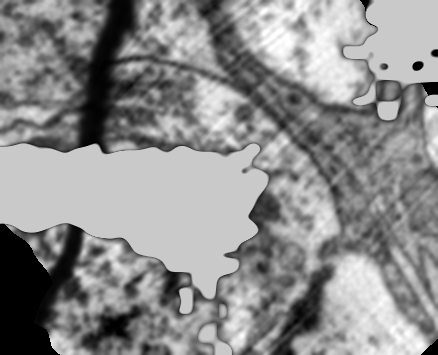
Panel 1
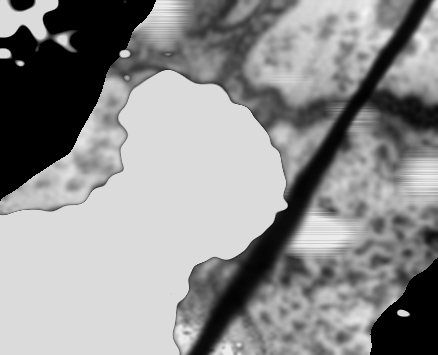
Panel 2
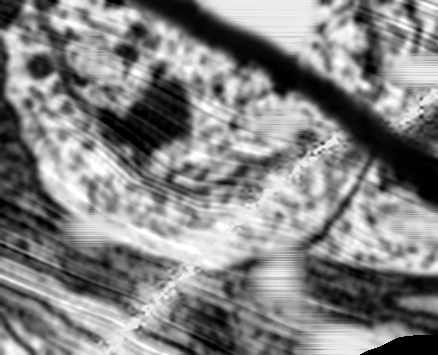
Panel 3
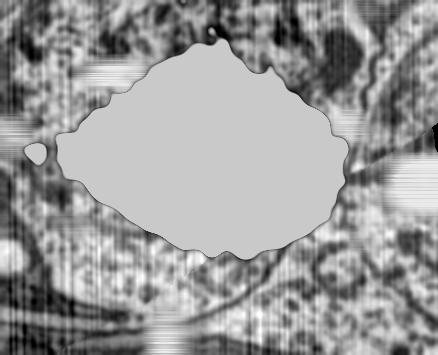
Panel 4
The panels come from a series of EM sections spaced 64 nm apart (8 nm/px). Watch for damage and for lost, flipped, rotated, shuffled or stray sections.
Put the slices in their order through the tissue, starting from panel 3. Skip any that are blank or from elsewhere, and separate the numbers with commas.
3, 4, 1, 2

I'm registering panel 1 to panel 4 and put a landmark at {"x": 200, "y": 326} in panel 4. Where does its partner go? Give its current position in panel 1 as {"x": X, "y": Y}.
{"x": 237, "y": 82}

